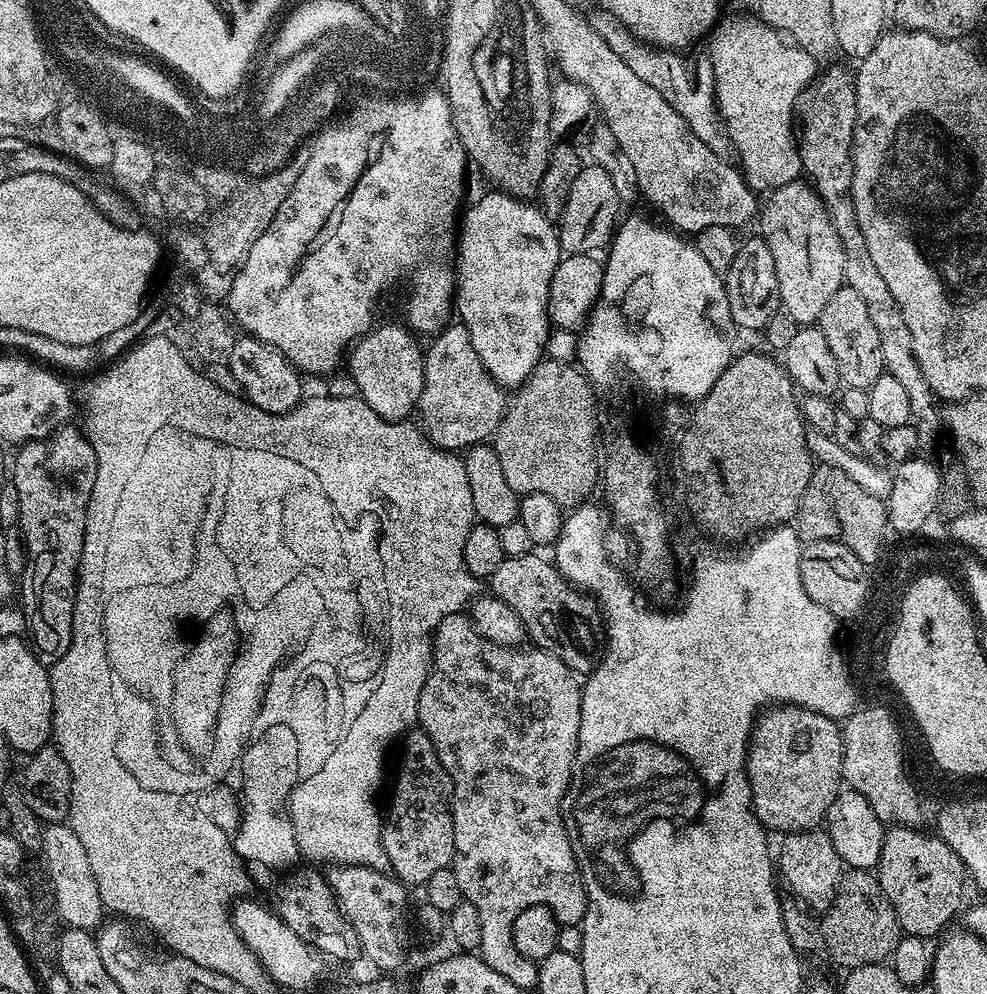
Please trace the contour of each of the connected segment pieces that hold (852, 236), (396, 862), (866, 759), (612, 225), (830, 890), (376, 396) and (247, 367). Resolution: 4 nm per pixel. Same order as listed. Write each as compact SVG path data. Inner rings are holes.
M828 68L825 72L823 69L816 79L804 88L796 110L800 167L807 183L811 184L822 198L834 230L838 230L838 242L842 242L844 251L845 285L853 288L862 298L862 303L870 314L870 322L874 322L874 330L878 330L885 373L898 378L898 382L902 382L902 387L906 390L906 395L910 397L910 423L916 429L920 448L932 448L939 442L940 432L942 433L942 416L938 408L936 412L938 398L930 390L914 358L910 330L906 330L906 322L902 322L898 302L894 302L890 286L886 286L882 274L878 274L878 266L874 266L874 258L870 258L870 250L866 250L866 238L862 235L862 226L858 226L858 214L852 201L852 139L856 117L856 82L853 73L843 72L840 68Z
M412 730L403 737L404 749L400 752L400 765L396 768L396 785L392 788L392 805L387 805L383 821L382 846L386 850L388 868L405 886L422 886L434 873L449 867L456 856L454 850L454 822L452 821L452 779L442 766L434 750L434 742L423 730Z
M864 706L857 707L851 716L847 717L842 724L842 735L844 737L844 749L842 750L842 780L851 791L860 788L858 794L862 794L870 802L874 816L886 826L916 826L920 820L920 800L918 789L909 787L908 781L903 774L894 770L895 762L900 758L900 744L896 744L896 732L901 725L895 720L888 720L884 712L868 712Z
M595 162L589 165L589 168L588 165L581 167L574 184L570 186L569 198L558 221L560 246L568 254L599 253L599 248L612 240L622 216L622 205L614 190L612 176Z
M809 830L807 832L789 832L783 837L780 853L774 856L778 865L778 876L788 883L788 888L795 899L803 902L813 913L823 914L834 902L838 882L842 875L842 865L834 842L830 842L827 831Z
M381 323L373 327L351 345L346 356L346 366L356 383L360 399L384 420L404 422L417 411L422 398L425 349L407 327ZM381 326L381 328L379 328Z
M247 334L237 335L233 342L232 351L226 357L226 363L228 369L234 374L234 378L238 378L238 386L246 399L270 414L286 414L297 408L305 399L306 391L304 392L303 386L300 385L301 373L273 344L263 344L261 340L255 340Z

